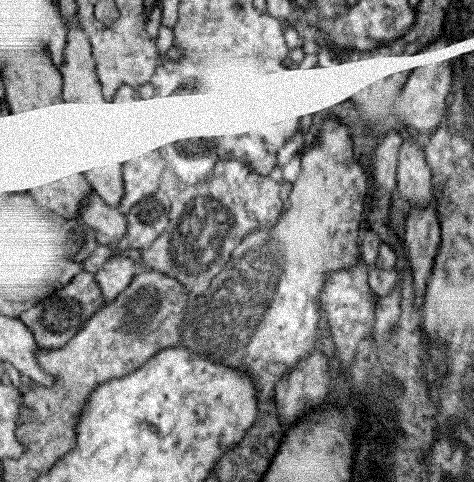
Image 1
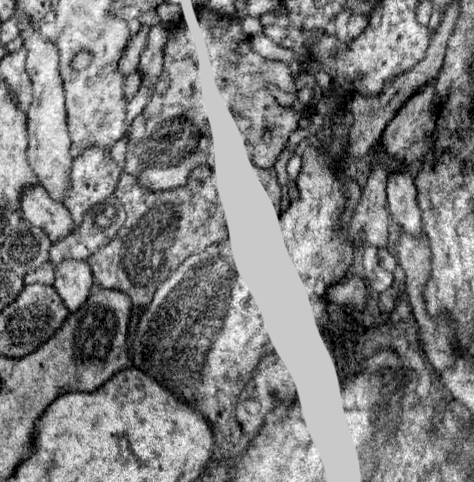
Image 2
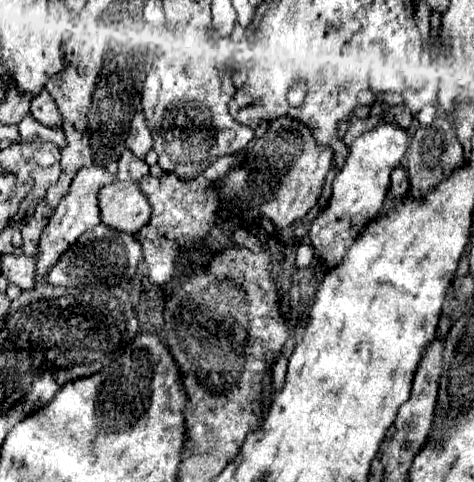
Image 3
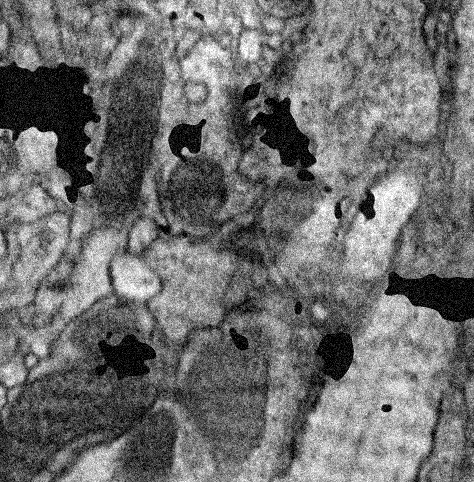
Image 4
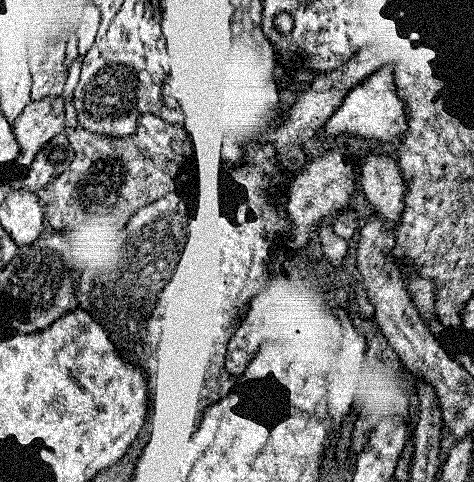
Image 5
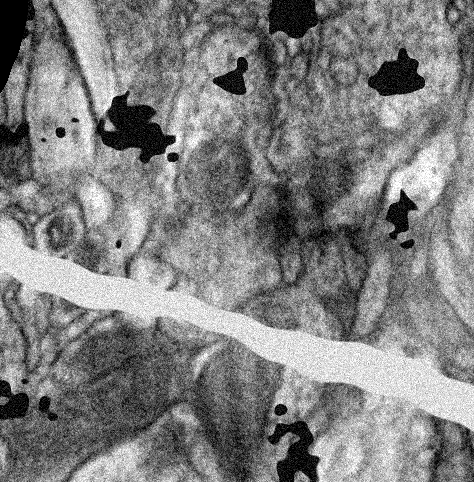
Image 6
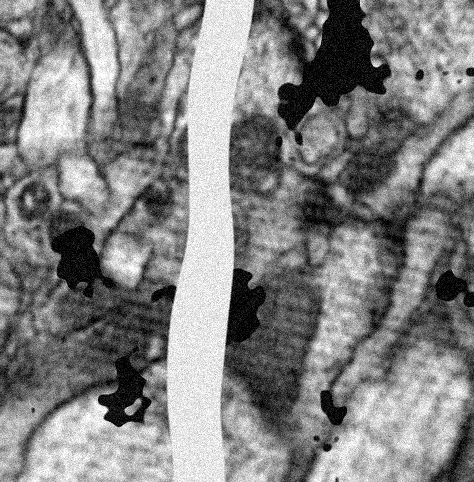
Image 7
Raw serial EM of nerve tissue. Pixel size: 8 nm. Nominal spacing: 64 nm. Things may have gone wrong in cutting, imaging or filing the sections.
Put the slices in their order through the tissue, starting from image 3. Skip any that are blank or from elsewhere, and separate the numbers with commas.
3, 4, 6, 7, 5, 2, 1

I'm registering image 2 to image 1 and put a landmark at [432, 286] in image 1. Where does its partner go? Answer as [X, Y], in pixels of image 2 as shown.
[432, 287]

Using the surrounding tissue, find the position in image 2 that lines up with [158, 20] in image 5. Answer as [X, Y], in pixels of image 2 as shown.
[247, 67]

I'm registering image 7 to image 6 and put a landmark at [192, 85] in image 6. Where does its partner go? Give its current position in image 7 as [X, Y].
[183, 65]

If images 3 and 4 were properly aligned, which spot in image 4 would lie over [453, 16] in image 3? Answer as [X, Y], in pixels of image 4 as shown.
[471, 68]

